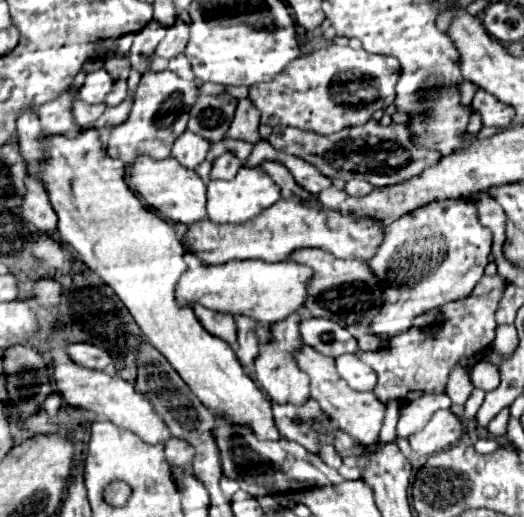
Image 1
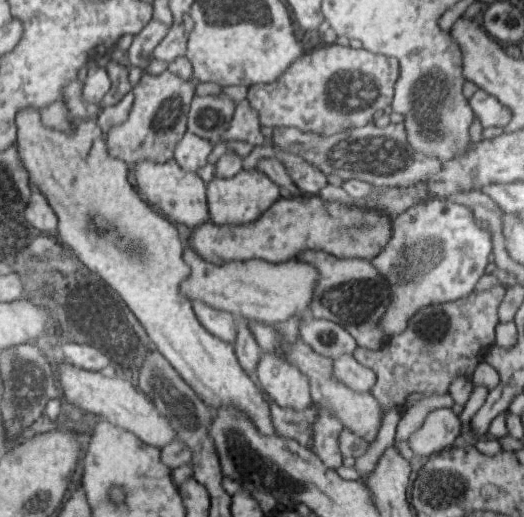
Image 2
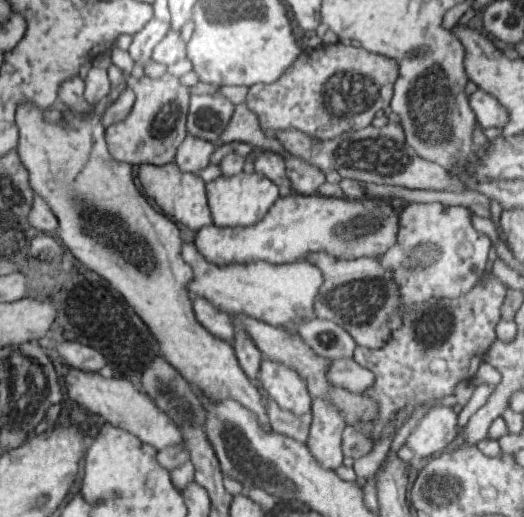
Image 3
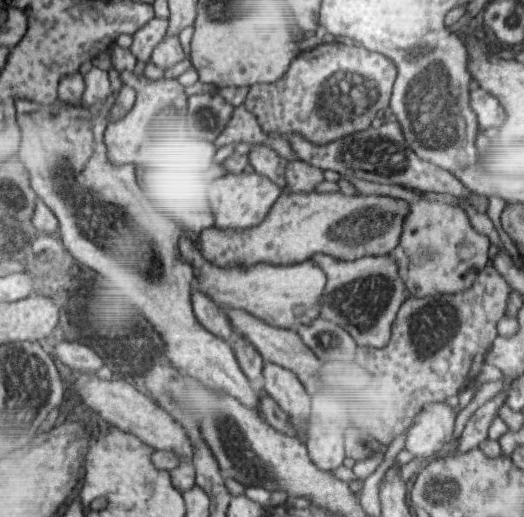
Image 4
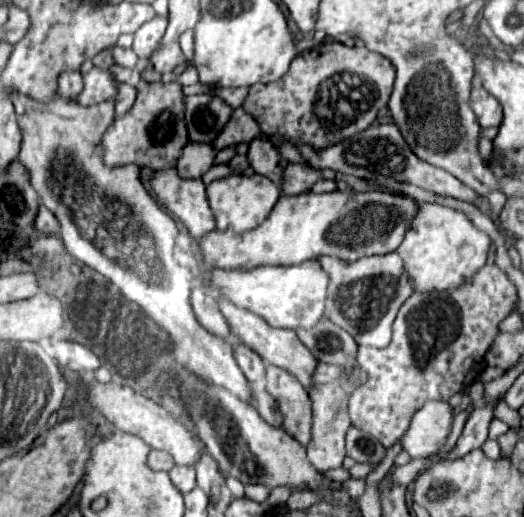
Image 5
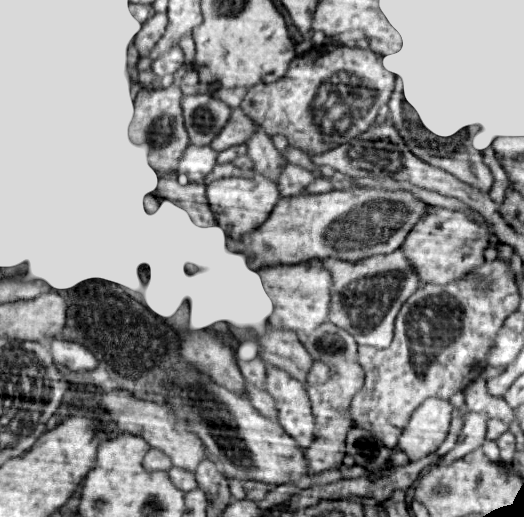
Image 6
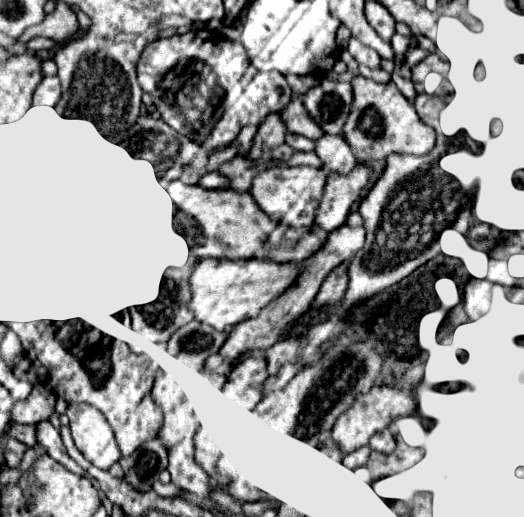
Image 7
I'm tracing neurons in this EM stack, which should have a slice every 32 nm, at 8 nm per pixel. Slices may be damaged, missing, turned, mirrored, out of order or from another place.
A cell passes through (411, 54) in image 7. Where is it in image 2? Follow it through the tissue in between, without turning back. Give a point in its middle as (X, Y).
(159, 119)

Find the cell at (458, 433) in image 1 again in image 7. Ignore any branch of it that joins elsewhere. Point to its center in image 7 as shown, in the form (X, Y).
(90, 433)

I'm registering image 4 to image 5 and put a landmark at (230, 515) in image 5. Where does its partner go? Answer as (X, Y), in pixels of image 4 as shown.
(230, 515)

